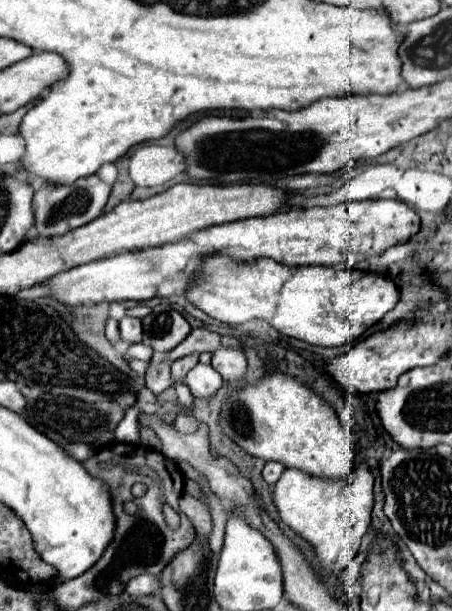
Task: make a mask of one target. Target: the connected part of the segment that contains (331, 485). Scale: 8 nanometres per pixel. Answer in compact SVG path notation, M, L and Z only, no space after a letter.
M355 450L355 468L343 480L321 480L301 470L285 470L273 488L273 504L283 524L311 544L315 558L329 574L343 572L361 550L361 540L371 524L373 474Z

